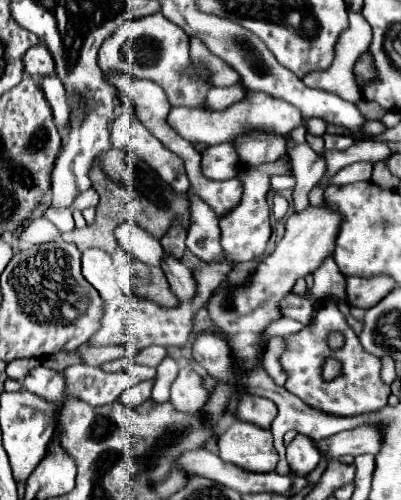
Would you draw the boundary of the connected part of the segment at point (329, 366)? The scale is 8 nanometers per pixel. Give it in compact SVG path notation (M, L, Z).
M328 358L325 362L322 366L322 372L324 372L322 376L324 376L324 380L334 380L334 378L338 378L338 376L342 374L342 364L340 364L338 360Z

